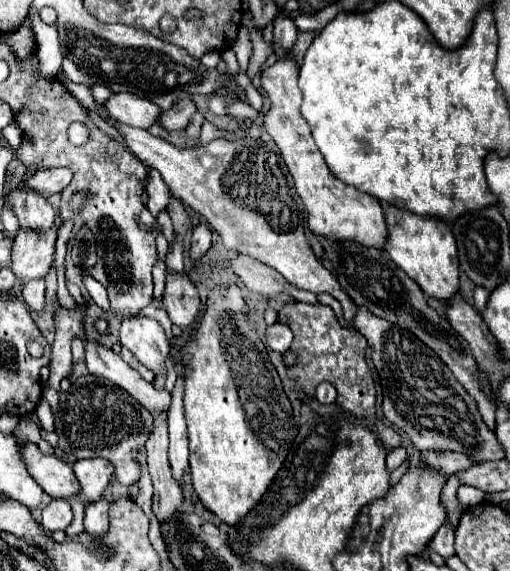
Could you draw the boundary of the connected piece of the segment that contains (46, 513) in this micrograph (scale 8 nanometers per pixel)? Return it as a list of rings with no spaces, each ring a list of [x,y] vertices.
[[[53,499],[49,505],[43,509],[43,519],[41,525],[45,531],[57,531],[65,529],[73,519],[73,511],[65,499]]]

